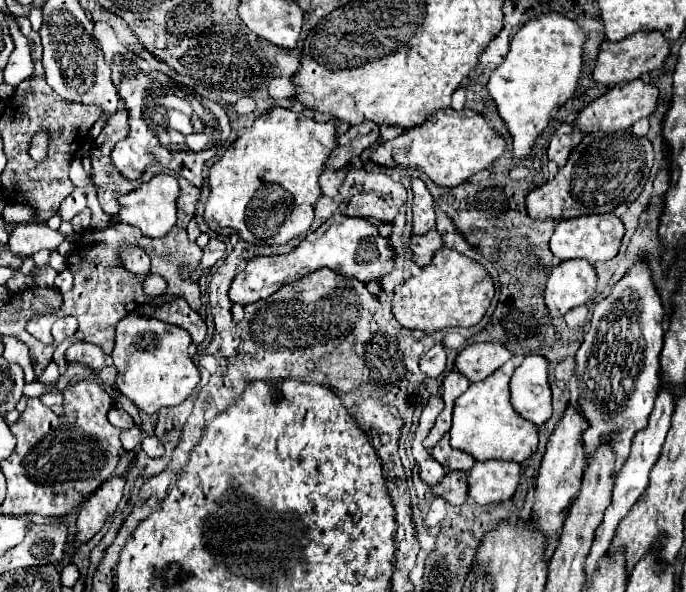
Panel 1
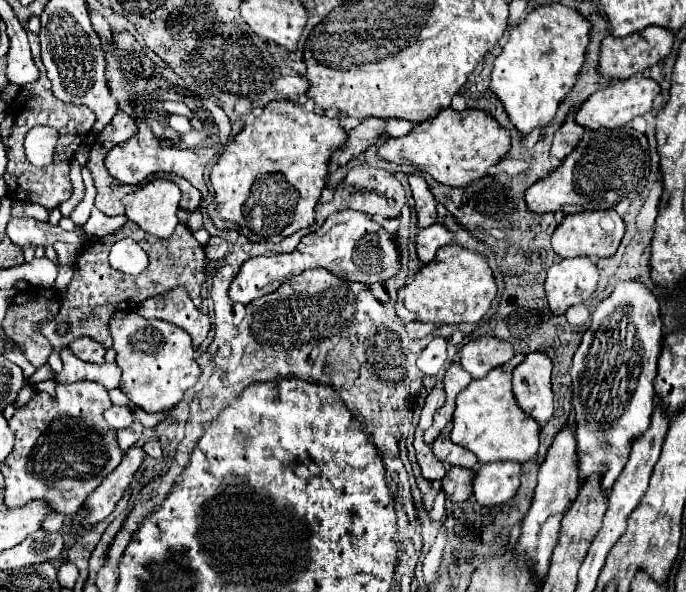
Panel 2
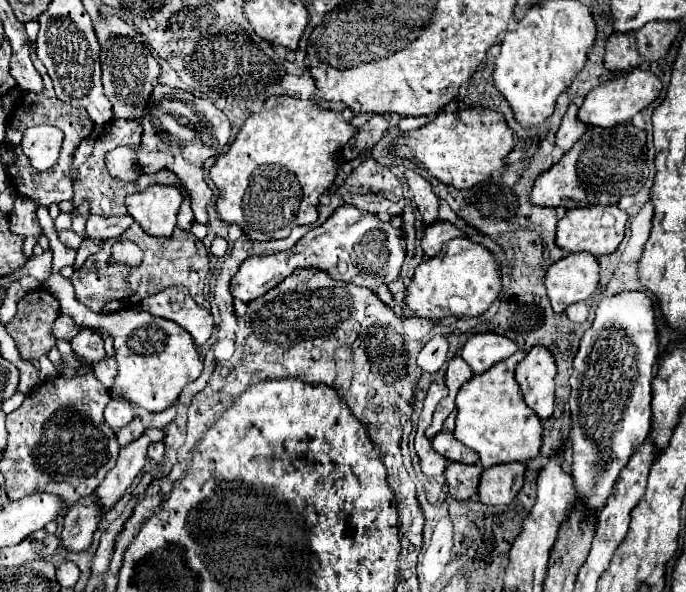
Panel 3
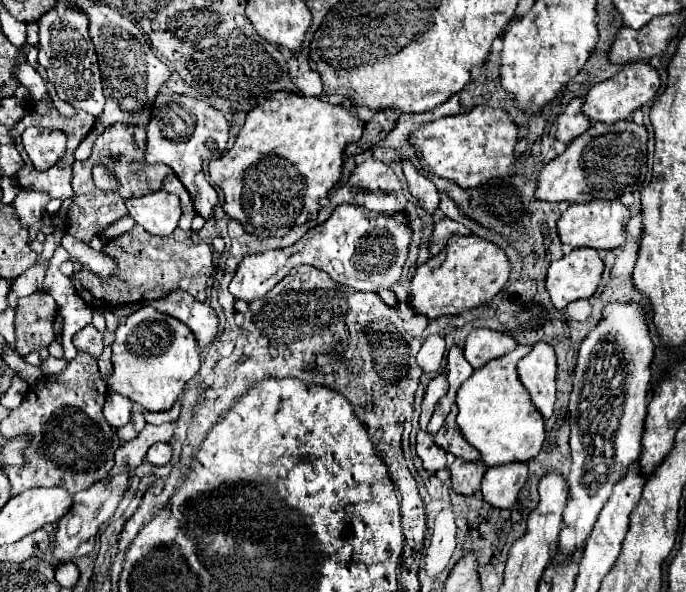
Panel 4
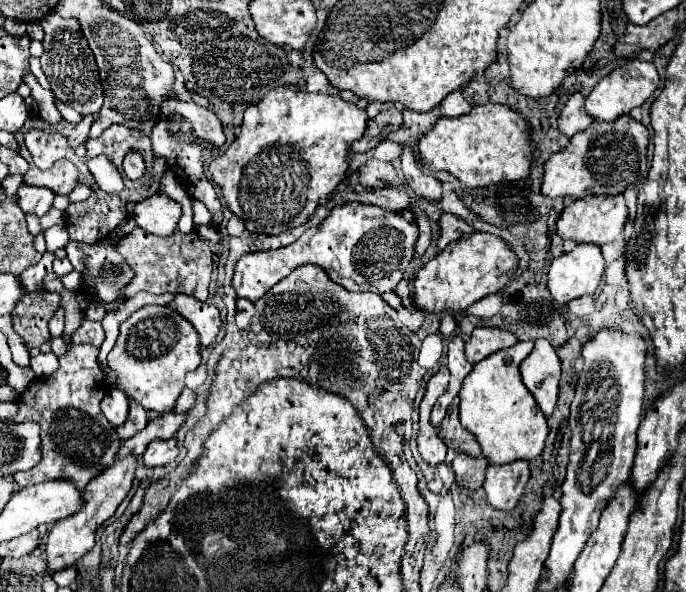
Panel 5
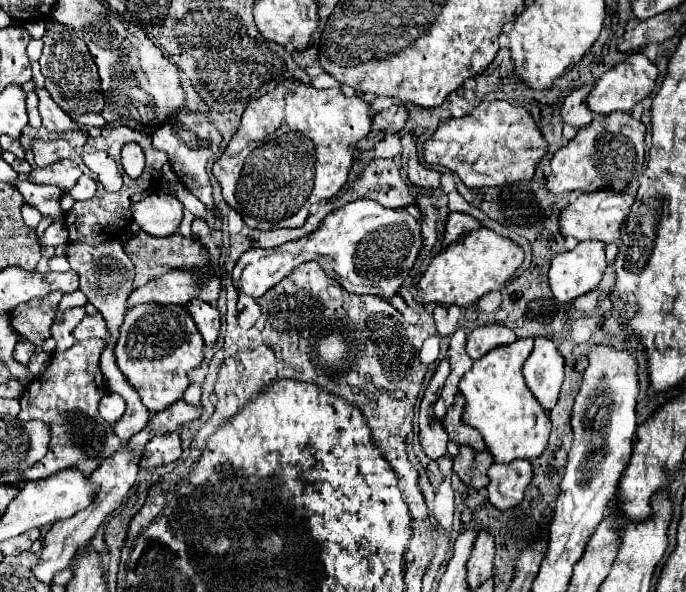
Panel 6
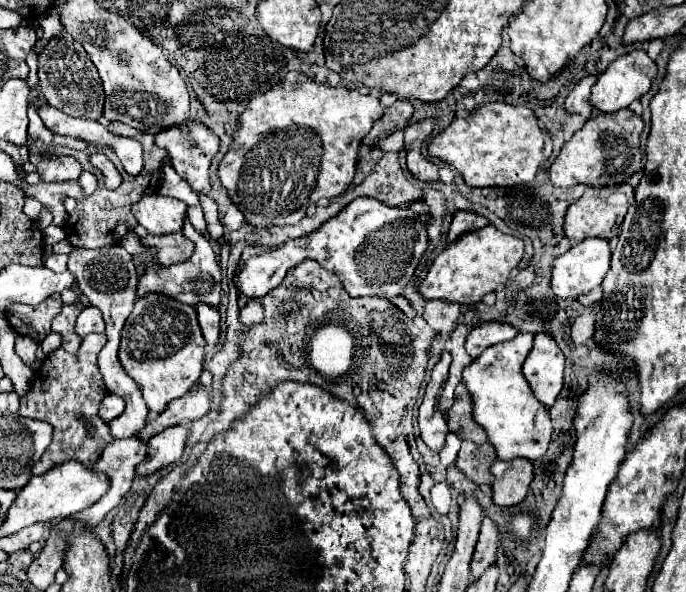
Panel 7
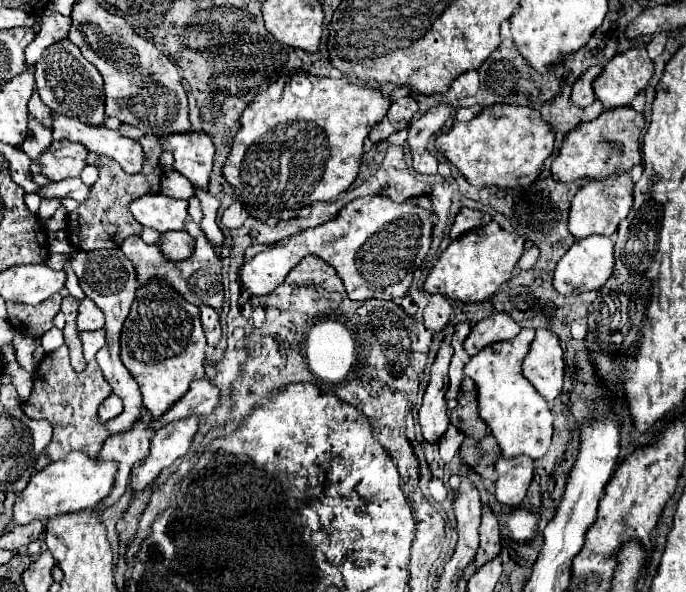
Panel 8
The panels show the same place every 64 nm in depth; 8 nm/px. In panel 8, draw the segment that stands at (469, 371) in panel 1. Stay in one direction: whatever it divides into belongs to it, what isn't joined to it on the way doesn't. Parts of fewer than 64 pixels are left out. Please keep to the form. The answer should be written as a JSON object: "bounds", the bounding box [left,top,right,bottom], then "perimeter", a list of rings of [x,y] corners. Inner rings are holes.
{"bounds":[464,312,520,356],"perimeter":[[[506,312],[492,314],[492,316],[480,320],[472,328],[472,332],[468,334],[468,338],[464,340],[464,350],[470,356],[474,356],[476,352],[480,352],[484,346],[488,346],[492,342],[512,340],[518,332],[520,332],[520,326],[514,322],[512,316],[508,316]]]}

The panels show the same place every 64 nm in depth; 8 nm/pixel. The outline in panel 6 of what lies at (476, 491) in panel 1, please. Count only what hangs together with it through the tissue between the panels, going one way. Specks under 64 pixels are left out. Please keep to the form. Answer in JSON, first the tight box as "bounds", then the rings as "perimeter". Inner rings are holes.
{"bounds":[488,460,532,510],"perimeter":[[[512,460],[508,464],[492,464],[488,468],[488,500],[498,510],[514,508],[524,500],[524,490],[532,480],[532,466],[528,460]]]}

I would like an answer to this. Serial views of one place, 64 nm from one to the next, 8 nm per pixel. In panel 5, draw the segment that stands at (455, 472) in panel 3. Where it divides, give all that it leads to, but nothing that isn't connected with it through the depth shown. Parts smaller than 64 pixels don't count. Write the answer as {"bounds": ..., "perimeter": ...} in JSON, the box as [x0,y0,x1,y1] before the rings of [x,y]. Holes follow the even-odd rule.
{"bounds":[452,452,488,490],"perimeter":[[[462,452],[454,458],[452,462],[454,474],[456,474],[456,482],[462,488],[470,488],[470,490],[478,490],[484,484],[484,472],[488,468],[488,460],[484,460],[484,456],[474,458],[474,456],[464,456]]]}

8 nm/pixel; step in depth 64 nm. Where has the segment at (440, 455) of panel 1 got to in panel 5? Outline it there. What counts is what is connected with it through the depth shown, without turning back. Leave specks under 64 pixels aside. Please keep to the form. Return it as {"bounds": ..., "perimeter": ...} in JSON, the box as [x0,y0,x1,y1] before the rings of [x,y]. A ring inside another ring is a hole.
{"bounds":[440,398,482,456],"perimeter":[[[454,398],[446,418],[440,424],[440,436],[448,448],[466,452],[470,456],[482,456],[480,444],[476,444],[476,436],[472,436],[458,420],[458,404],[460,404],[460,398]]]}

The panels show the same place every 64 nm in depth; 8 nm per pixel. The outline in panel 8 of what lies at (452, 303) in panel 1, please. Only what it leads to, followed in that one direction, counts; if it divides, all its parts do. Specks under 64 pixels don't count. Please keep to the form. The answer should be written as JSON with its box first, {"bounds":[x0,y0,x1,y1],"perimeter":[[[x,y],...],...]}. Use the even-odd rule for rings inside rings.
{"bounds":[424,222,524,302],"perimeter":[[[498,222],[480,226],[464,236],[456,238],[438,258],[430,270],[424,290],[430,294],[444,294],[450,300],[458,302],[484,302],[488,300],[502,282],[512,278],[514,266],[518,264],[524,252],[524,238],[512,232],[506,232]]]}

